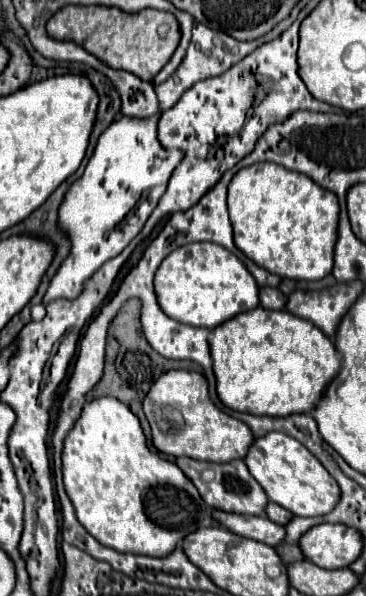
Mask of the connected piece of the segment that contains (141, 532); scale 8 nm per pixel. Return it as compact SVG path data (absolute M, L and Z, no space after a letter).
M97 398L85 404L77 424L65 438L63 482L75 506L77 520L95 536L95 540L119 552L147 554L153 558L169 556L185 536L203 528L205 518L209 516L207 504L199 496L195 484L187 480L177 464L163 460L149 450L139 418L115 398Z

